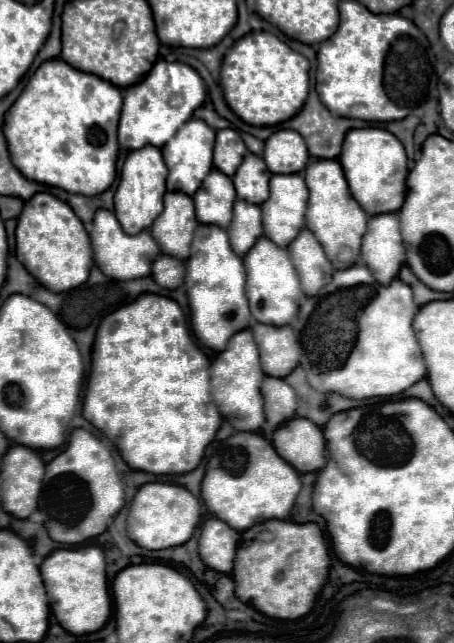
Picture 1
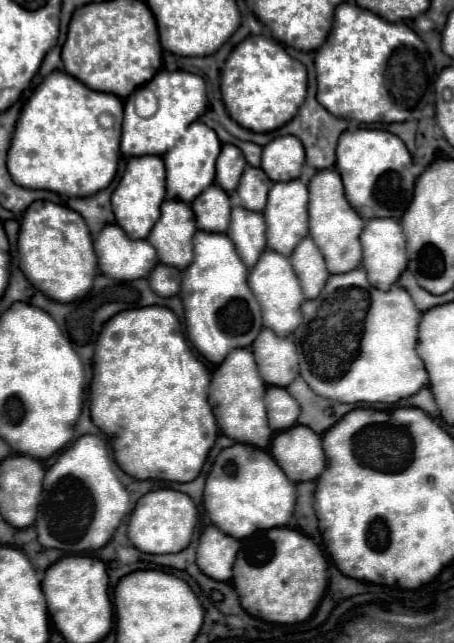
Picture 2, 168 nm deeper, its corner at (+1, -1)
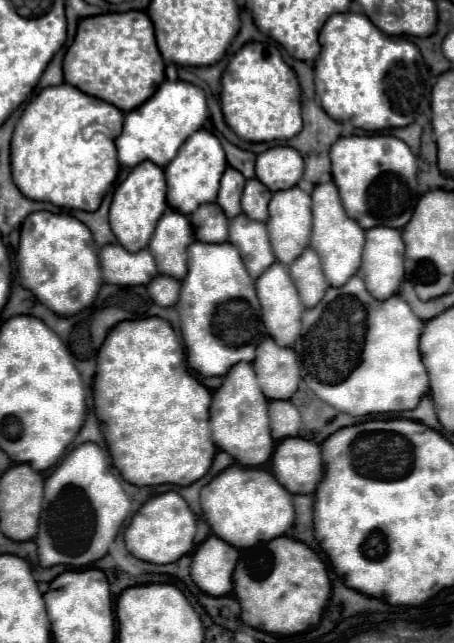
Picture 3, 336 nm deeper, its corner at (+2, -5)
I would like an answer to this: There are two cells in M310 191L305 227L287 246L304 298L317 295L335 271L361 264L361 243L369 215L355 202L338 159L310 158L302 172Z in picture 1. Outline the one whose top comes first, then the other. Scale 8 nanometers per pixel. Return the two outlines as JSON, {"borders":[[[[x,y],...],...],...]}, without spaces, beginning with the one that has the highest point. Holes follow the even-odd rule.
{"borders":[[[[310,158],[302,173],[310,191],[305,228],[310,230],[321,243],[335,271],[361,264],[361,243],[367,229],[369,215],[366,215],[358,202],[355,202],[339,160]]],[[[304,227],[287,249],[297,271],[304,298],[317,295],[326,283],[330,283],[335,272],[321,243]]]]}

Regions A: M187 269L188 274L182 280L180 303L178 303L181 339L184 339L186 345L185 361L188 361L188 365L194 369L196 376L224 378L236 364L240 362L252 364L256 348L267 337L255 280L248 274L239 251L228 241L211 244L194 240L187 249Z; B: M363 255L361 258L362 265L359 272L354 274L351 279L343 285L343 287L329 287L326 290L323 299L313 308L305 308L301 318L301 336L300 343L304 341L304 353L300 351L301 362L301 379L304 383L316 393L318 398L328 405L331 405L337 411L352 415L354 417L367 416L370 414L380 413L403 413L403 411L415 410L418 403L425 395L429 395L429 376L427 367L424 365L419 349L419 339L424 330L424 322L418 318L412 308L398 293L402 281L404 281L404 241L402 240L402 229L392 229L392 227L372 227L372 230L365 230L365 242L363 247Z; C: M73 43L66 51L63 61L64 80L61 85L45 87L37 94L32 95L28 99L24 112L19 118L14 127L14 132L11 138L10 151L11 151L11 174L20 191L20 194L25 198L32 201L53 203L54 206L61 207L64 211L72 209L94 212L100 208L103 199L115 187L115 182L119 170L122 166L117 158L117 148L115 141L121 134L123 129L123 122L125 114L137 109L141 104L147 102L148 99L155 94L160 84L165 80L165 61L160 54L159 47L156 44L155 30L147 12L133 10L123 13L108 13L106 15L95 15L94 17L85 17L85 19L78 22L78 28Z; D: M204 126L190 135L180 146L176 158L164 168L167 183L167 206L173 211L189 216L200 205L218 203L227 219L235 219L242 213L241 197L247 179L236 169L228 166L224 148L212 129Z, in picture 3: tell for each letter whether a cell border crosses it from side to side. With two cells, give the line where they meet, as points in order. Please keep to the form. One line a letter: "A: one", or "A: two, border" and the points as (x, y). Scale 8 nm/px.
A: one
B: two, border (358, 272), (366, 290), (374, 298), (383, 300), (393, 295)
C: two, border (65, 82), (79, 88), (86, 94), (110, 102), (124, 114)
D: two, border (228, 166), (219, 180), (216, 201)

